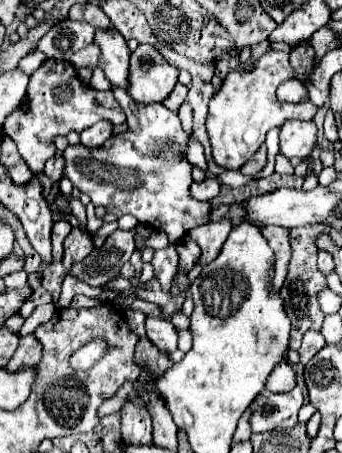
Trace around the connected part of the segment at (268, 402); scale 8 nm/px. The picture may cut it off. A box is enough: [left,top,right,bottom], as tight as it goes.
[250,386,302,434]

